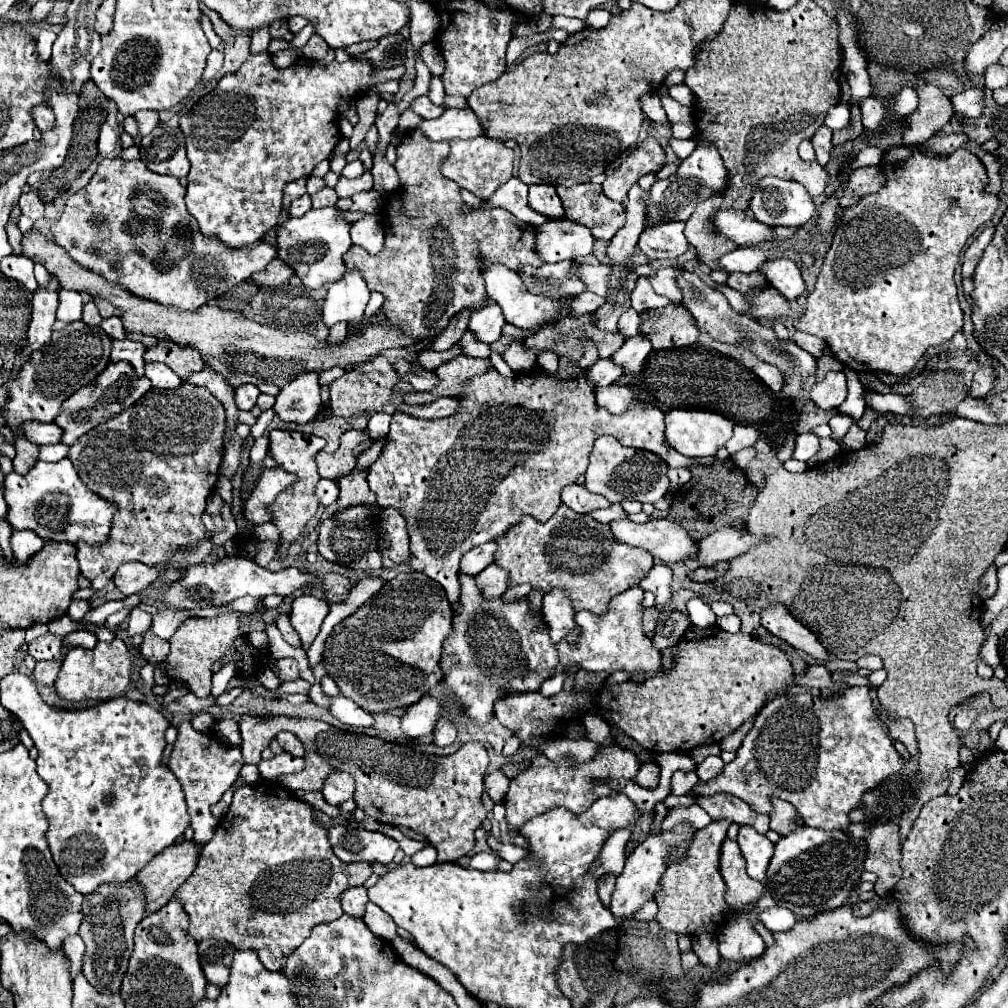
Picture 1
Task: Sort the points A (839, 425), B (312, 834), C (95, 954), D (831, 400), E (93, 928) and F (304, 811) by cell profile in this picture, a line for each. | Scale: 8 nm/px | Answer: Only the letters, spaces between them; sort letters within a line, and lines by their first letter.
A
B F
C E
D

